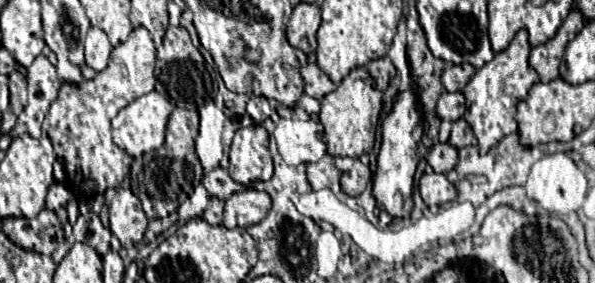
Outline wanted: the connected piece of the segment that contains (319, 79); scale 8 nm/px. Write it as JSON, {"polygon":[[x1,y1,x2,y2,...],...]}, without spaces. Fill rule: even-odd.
{"polygon":[[309,62,305,68,301,68,301,76,305,80,305,94,317,100,321,100,325,94,335,90,335,84,331,82,331,78,315,62]]}

